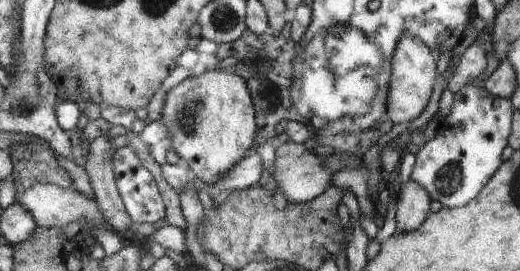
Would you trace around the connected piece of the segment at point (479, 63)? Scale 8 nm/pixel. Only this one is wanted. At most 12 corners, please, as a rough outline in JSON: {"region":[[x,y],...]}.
{"region":[[474,42],[462,54],[447,88],[458,94],[486,72],[484,44]]}

